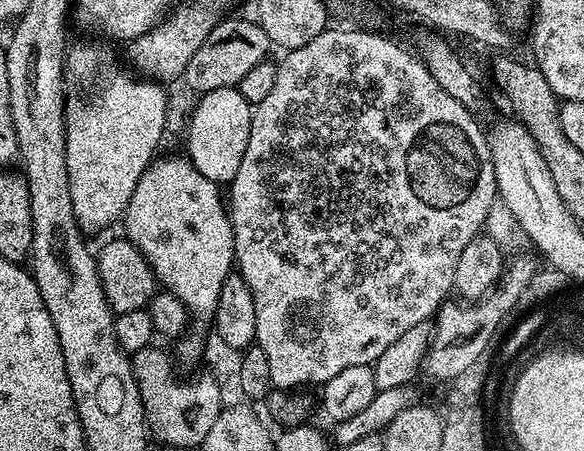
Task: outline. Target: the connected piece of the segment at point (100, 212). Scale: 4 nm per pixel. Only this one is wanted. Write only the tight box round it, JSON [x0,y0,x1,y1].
[65,41,169,234]

